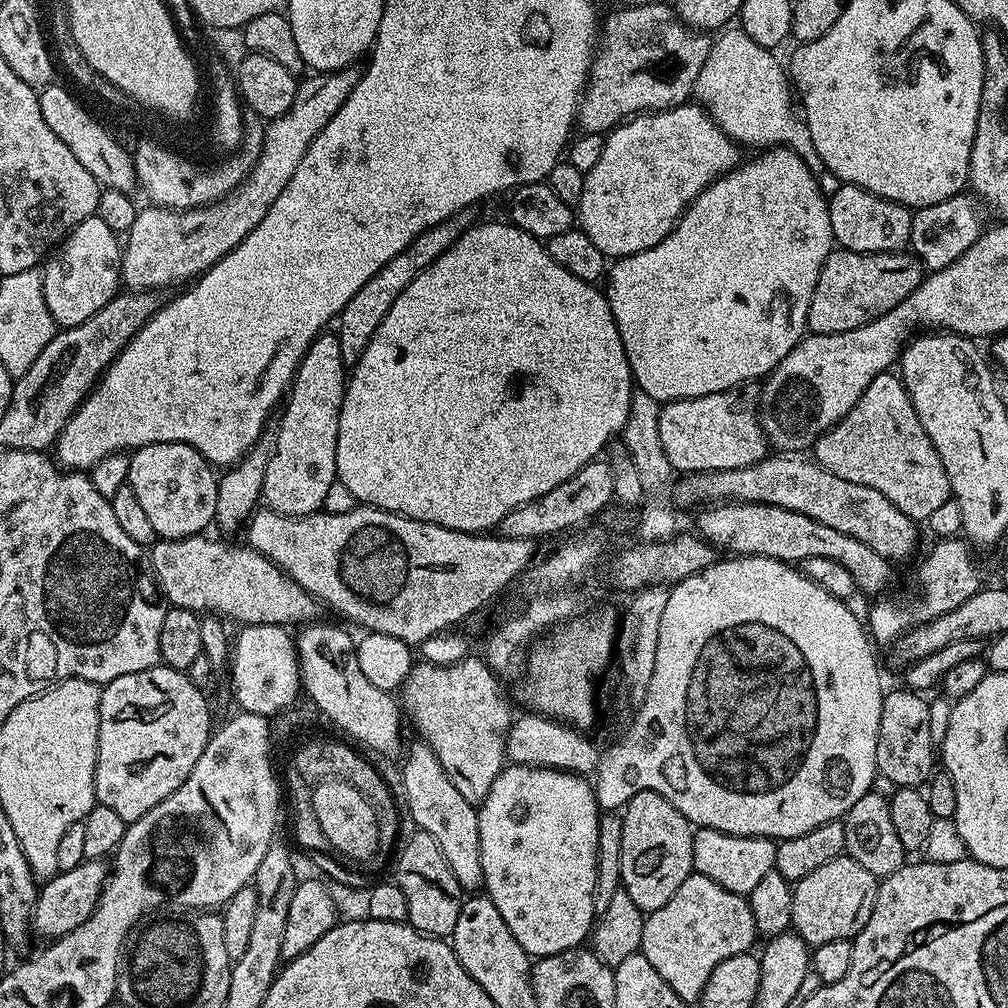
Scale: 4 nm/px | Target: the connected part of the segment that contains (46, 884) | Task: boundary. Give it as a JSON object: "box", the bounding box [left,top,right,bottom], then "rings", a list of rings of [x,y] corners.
{"box":[31,860,110,938],"rings":[[[83,860],[74,870],[59,871],[45,879],[36,893],[36,904],[32,907],[31,927],[40,936],[59,938],[78,930],[96,909],[98,898],[104,889],[104,881],[110,875],[110,868],[104,860]]]}

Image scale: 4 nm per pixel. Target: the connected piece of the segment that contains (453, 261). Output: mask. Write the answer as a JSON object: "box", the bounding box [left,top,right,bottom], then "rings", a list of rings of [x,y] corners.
{"box":[336,222,634,534],"rings":[[[511,222],[475,224],[463,229],[460,237],[398,294],[382,326],[374,330],[374,338],[370,338],[362,358],[351,369],[340,407],[336,475],[339,483],[344,484],[361,505],[397,512],[400,516],[450,530],[484,534],[499,526],[510,510],[534,498],[542,498],[542,494],[578,474],[582,466],[597,459],[614,438],[623,433],[630,414],[634,381],[607,295],[601,289],[599,292],[596,284],[574,278],[570,270],[558,266],[558,262],[550,258],[545,241]]]}

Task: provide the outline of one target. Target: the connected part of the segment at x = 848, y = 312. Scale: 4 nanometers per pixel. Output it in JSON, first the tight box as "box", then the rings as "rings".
{"box":[807,247,926,336],"rings":[[[837,247],[818,274],[814,297],[807,314],[807,329],[817,336],[854,330],[894,310],[924,280],[926,269],[911,251],[851,252]]]}

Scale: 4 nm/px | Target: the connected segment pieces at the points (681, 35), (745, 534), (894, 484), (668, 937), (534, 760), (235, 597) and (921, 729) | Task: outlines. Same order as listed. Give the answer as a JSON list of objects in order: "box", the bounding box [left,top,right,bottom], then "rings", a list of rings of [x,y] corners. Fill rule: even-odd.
[{"box":[579,3,713,134],"rings":[[[671,3],[636,4],[633,8],[622,9],[605,24],[603,21],[596,54],[592,58],[592,70],[588,74],[584,95],[580,97],[579,127],[584,127],[581,129],[585,133],[607,134],[631,117],[645,112],[664,112],[668,108],[689,103],[695,80],[701,73],[702,65],[706,63],[713,41],[707,31],[682,23]]]},{"box":[695,502,891,596],"rings":[[[721,502],[705,507],[696,516],[695,531],[713,546],[729,548],[736,556],[765,556],[785,562],[806,558],[832,558],[854,575],[857,589],[867,596],[881,595],[890,580],[891,563],[864,542],[841,534],[838,530],[806,518],[794,510],[769,504],[734,504]],[[721,544],[721,545],[720,545]],[[884,589],[884,590],[883,590]]]},{"box":[814,370,952,522],"rings":[[[892,370],[878,374],[874,382],[862,390],[862,398],[854,402],[852,409],[816,439],[814,459],[820,467],[838,474],[838,478],[846,478],[846,482],[858,482],[862,486],[878,490],[878,494],[890,498],[890,502],[894,502],[902,514],[917,522],[928,521],[935,508],[952,499],[946,466],[942,466],[942,458],[938,458],[938,450],[934,450],[934,442],[930,442],[926,430],[922,430],[922,422],[914,410],[912,399],[904,389],[903,380]]]},{"box":[640,871,758,1002],"rings":[[[693,871],[686,882],[674,890],[674,898],[670,898],[666,906],[658,906],[658,910],[645,915],[640,953],[662,974],[678,998],[696,1002],[704,993],[714,966],[726,962],[726,958],[734,958],[734,954],[749,951],[755,940],[758,933],[747,899]]]},{"box":[505,711,602,774],"rings":[[[525,711],[523,715],[517,715],[508,728],[505,755],[511,763],[534,765],[536,768],[557,768],[563,772],[577,774],[595,773],[602,752],[601,749],[596,749],[595,742],[588,734],[538,712]]]},{"box":[150,534,322,626],"rings":[[[201,534],[177,540],[157,539],[156,543],[151,545],[150,568],[163,599],[171,607],[185,608],[197,614],[215,613],[229,621],[237,620],[237,625],[240,626],[249,624],[304,626],[319,617],[316,615],[322,611],[320,601],[306,590],[302,590],[302,586],[298,586],[298,582],[294,582],[294,578],[284,573],[273,560],[250,547],[231,548],[220,540],[207,540],[206,537],[207,535]]]},{"box":[877,686,938,788],"rings":[[[904,686],[897,692],[885,691],[882,718],[878,722],[877,773],[896,788],[920,788],[932,779],[937,764],[938,756],[930,738],[928,700]]]}]

